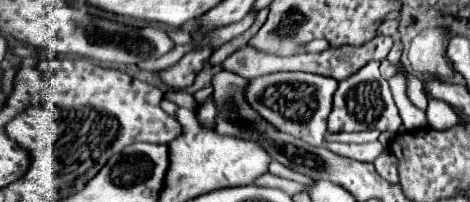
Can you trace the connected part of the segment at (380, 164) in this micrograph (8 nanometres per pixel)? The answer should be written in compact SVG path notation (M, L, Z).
M384 151L373 162L377 172L390 183L399 183L397 159L390 151Z

